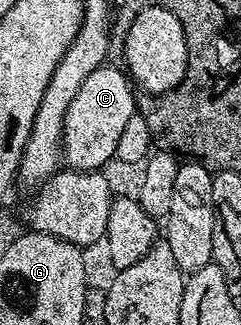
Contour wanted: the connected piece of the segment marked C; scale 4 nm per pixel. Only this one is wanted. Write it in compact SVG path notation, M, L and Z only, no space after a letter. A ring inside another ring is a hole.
M102 66L87 74L83 86L79 86L79 92L71 98L71 106L67 106L61 150L64 163L70 169L79 172L104 169L104 164L116 157L123 129L135 115L135 88L130 77L120 67L109 67Z

